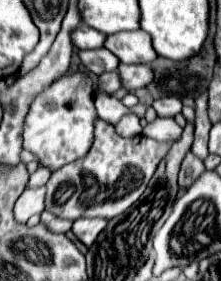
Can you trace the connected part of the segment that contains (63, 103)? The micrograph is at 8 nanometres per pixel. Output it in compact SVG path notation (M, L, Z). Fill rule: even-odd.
M76 71L72 75L62 75L52 81L42 93L38 93L24 119L22 149L36 155L38 163L50 171L60 169L74 159L84 157L94 143L94 123L98 113L94 107L94 83L88 73Z

